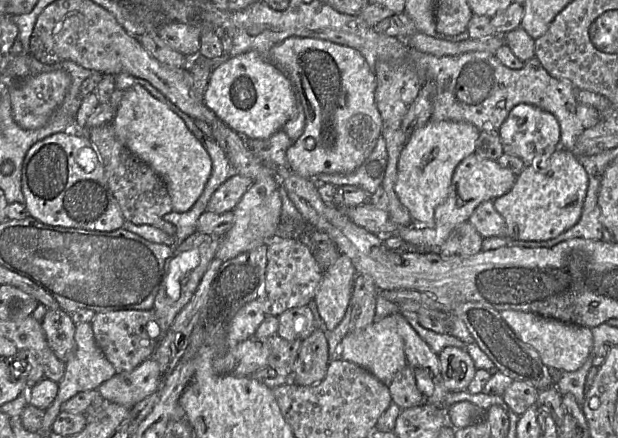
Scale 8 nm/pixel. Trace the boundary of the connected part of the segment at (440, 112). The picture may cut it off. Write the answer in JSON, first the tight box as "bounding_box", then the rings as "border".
{"bounding_box":[420,51,602,151],"border":[[[485,51],[443,57],[422,52],[421,54],[420,63],[426,73],[426,81],[432,81],[435,85],[430,120],[466,122],[476,126],[480,131],[498,131],[516,105],[529,104],[556,117],[560,126],[560,147],[573,151],[581,134],[585,130],[596,126],[602,119],[602,115],[595,108],[578,102],[576,88],[570,81],[558,80],[552,77],[535,56],[525,62],[522,69],[513,70],[501,64],[494,54]]]}

